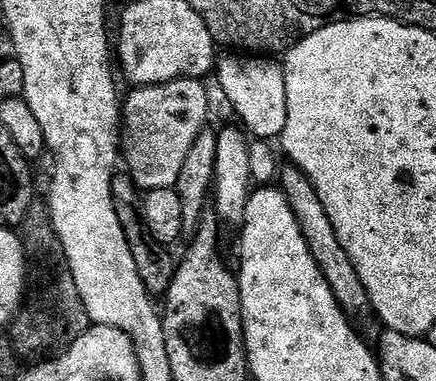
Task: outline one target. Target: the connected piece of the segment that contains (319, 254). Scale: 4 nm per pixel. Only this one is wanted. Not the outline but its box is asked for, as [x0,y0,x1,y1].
[277,163,373,319]

